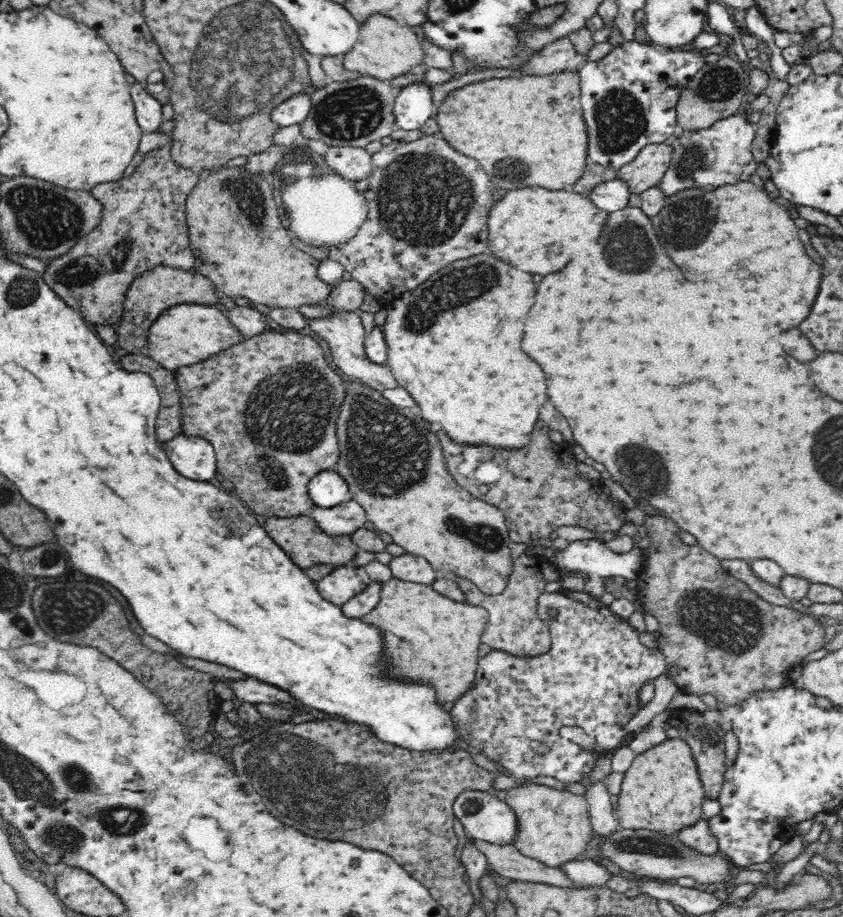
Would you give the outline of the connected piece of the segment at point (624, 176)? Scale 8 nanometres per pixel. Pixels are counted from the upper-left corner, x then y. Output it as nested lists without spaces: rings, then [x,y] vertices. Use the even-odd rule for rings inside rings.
[[[665,142],[646,145],[634,160],[616,170],[617,178],[628,185],[632,194],[640,194],[660,184],[668,170],[672,149]]]

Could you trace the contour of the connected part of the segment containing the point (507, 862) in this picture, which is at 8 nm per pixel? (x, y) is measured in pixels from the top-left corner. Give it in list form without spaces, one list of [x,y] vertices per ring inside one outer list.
[[[473,840],[473,845],[488,859],[490,870],[496,875],[513,880],[549,884],[562,888],[577,888],[576,883],[560,866],[551,867],[535,858],[522,854],[514,845],[498,845]]]

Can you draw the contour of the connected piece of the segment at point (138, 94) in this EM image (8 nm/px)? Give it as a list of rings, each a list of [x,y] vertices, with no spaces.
[[[138,81],[130,85],[130,94],[136,104],[138,124],[146,132],[158,131],[161,126],[162,105],[159,100],[145,89]]]

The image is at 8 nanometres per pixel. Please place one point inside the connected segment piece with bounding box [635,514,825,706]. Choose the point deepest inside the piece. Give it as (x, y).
(718, 637)

